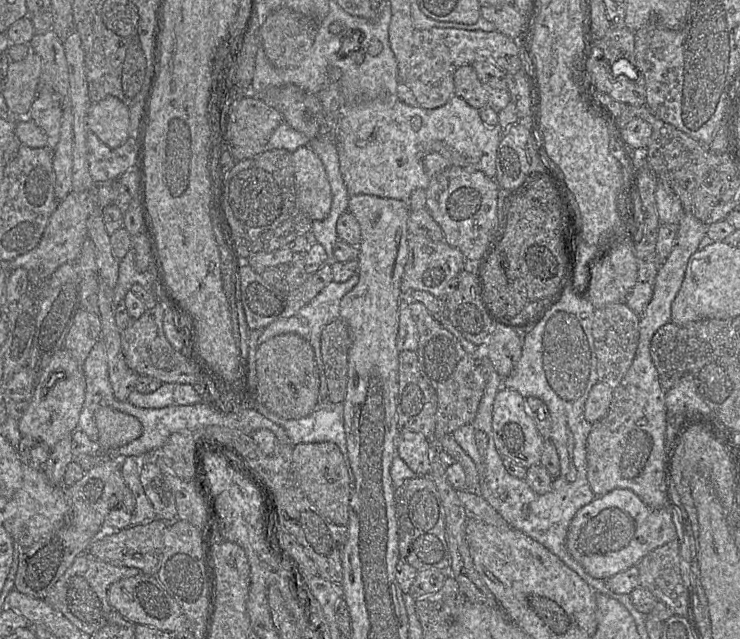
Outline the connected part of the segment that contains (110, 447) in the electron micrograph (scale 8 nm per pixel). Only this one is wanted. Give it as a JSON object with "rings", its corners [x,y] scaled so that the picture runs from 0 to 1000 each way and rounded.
{"rings":[[[134,635],[127,645],[132,673],[131,709],[142,712],[188,685],[193,670],[189,659],[147,635]]]}

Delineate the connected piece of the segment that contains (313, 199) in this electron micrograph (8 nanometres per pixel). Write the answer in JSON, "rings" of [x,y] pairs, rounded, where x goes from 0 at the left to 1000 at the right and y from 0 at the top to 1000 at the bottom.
{"rings":[[[411,227],[395,239],[395,254],[405,327],[420,346],[436,344],[445,333],[449,307],[432,247]]]}

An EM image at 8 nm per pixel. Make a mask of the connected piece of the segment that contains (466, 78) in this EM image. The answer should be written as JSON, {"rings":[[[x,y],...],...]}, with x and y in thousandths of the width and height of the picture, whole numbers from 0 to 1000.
{"rings":[[[636,102],[624,103],[615,111],[614,149],[647,174],[661,166],[662,141],[649,128]]]}

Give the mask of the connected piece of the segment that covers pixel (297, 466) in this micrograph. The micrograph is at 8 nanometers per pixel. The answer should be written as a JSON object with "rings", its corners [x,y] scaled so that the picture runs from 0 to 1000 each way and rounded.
{"rings":[[[450,692],[404,693],[396,698],[393,728],[418,784],[449,818],[470,823],[474,767],[464,712]]]}

